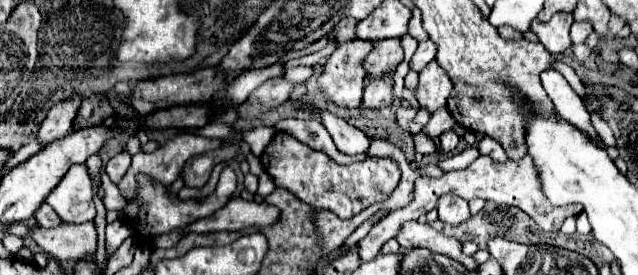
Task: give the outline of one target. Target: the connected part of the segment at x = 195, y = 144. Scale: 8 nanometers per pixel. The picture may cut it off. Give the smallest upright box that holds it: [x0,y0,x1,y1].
[119,133,221,197]

